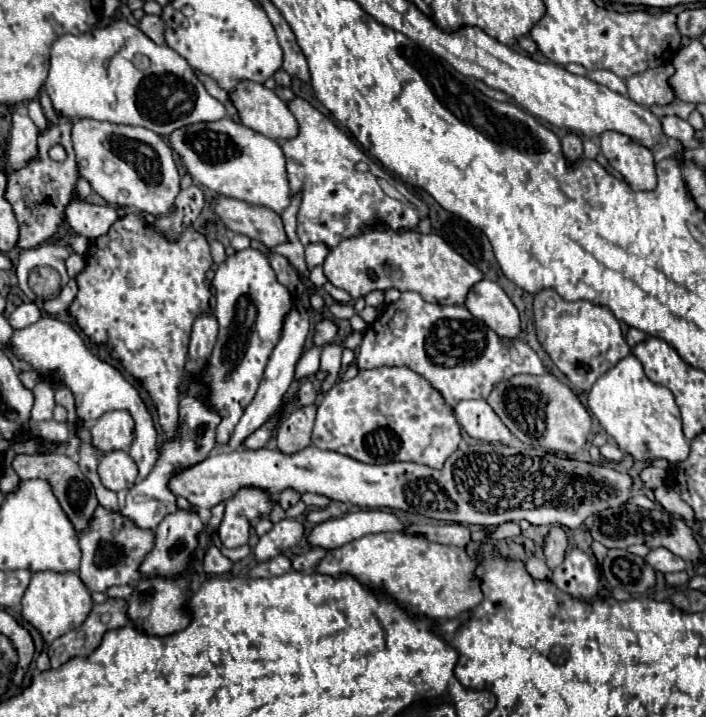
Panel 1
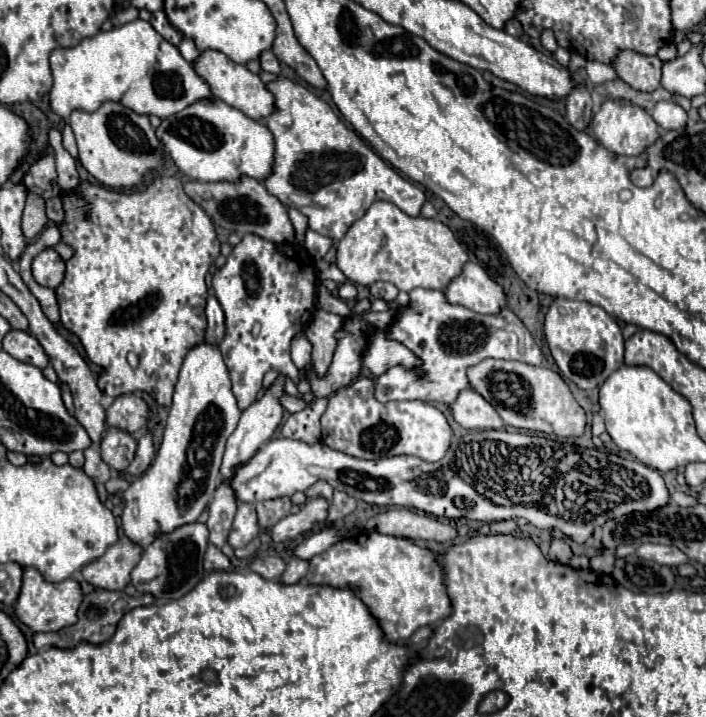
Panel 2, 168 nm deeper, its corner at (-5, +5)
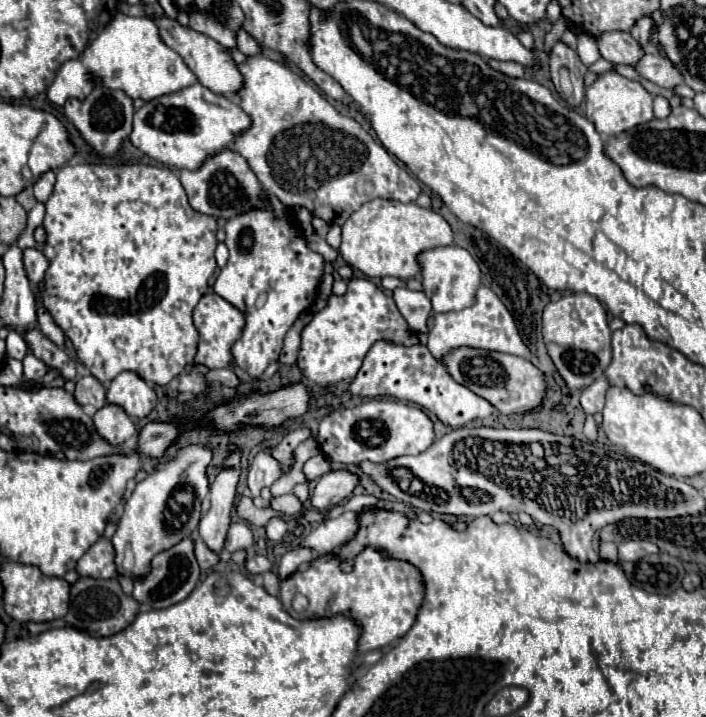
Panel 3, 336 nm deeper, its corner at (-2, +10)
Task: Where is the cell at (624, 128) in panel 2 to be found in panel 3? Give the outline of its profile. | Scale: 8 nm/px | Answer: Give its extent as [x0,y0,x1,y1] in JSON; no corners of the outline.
[585,70,653,134]

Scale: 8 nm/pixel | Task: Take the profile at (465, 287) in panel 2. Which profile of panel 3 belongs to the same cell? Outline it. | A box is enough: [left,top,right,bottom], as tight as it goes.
[419,244,481,312]

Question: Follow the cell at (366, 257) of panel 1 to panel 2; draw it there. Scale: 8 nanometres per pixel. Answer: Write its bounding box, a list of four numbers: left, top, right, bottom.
[336,201,468,291]

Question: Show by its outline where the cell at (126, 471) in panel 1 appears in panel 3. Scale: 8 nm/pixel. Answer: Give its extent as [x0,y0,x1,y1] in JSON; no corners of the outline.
[93,404,137,444]

